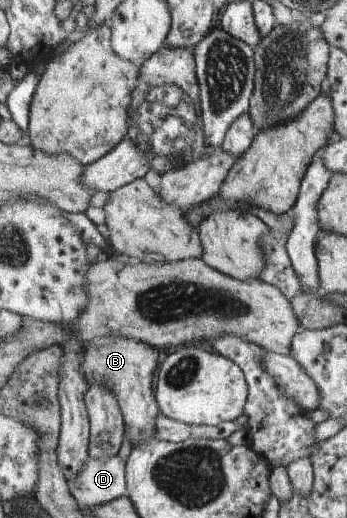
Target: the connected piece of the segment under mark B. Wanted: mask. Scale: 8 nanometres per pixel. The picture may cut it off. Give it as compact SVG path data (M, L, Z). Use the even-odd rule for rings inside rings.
M96 338L83 350L85 379L93 383L105 383L116 395L126 422L126 434L135 448L142 440L155 437L160 406L153 392L153 376L159 366L159 350L133 339Z

